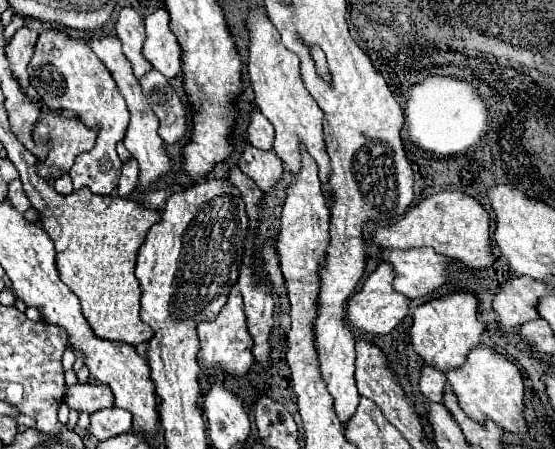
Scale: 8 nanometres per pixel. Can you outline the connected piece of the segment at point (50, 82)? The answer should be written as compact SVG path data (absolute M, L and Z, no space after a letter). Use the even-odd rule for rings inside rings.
M47 29L39 35L33 59L27 69L29 69L31 85L35 87L41 101L49 109L75 113L81 119L81 123L85 123L97 133L95 147L79 155L75 159L75 165L69 171L75 191L79 191L81 187L89 187L97 195L111 195L117 187L121 165L123 165L115 147L123 139L125 129L129 125L127 105L111 73L107 71L107 67L101 63L101 59L93 53L93 49L85 41L67 37L65 33L57 29ZM51 67L57 73L51 73Z

